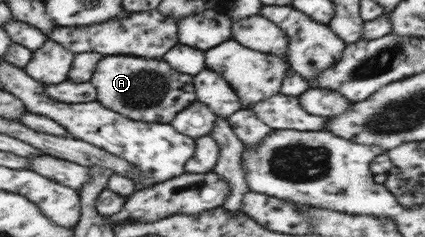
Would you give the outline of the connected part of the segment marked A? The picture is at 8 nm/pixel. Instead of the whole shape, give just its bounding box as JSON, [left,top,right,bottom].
[90,55,197,124]

